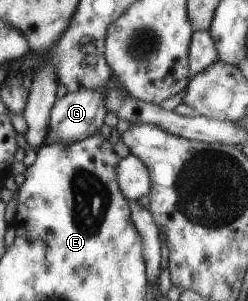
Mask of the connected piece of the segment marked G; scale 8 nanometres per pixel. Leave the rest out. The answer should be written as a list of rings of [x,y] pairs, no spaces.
[[[103,87],[69,91],[56,99],[50,110],[45,143],[73,143],[100,131],[106,116]]]

